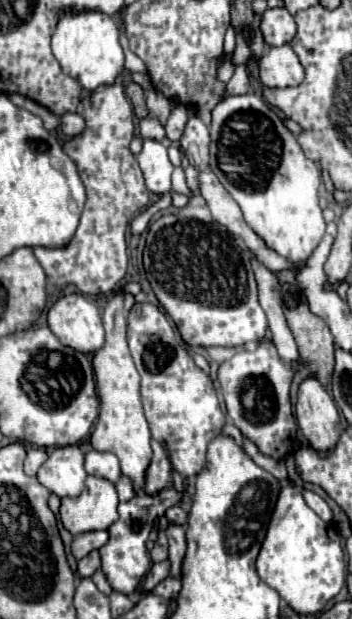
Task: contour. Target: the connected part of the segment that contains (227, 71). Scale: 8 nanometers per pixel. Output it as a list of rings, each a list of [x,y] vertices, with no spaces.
[[[226,55],[225,60],[219,65],[217,75],[219,80],[227,83],[234,74],[235,66],[231,62],[232,56]]]

